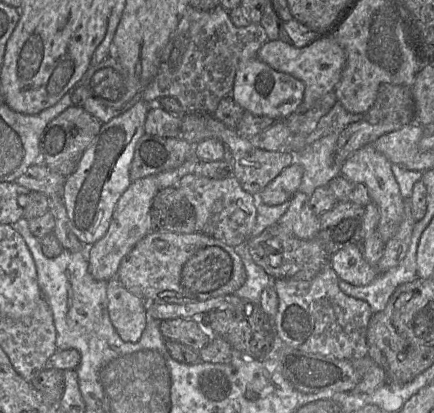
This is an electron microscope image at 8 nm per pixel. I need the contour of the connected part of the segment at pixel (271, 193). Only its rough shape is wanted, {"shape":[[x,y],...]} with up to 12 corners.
{"shape":[[293,163],[283,169],[258,195],[276,206],[298,191],[303,168]]}

